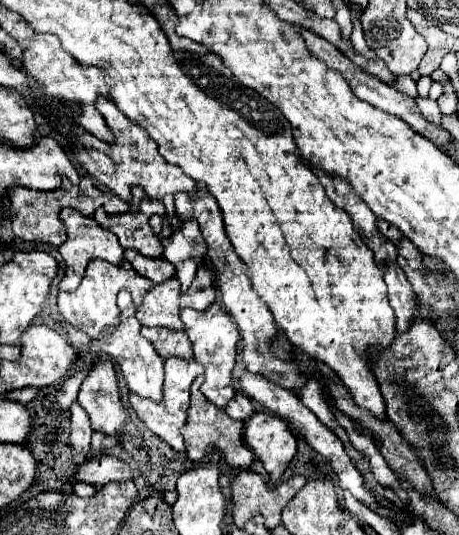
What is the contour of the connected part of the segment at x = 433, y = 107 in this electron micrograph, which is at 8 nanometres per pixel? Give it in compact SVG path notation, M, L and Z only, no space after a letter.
M415 96L413 100L417 102L417 108L419 108L419 112L423 114L425 120L433 122L435 126L441 126L443 114L441 114L441 110L439 110L439 106L437 106L435 100L431 100L429 96L425 96L425 98L423 98L423 96Z

